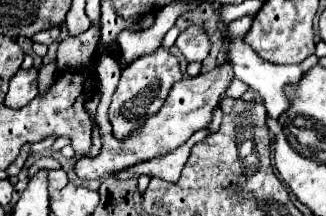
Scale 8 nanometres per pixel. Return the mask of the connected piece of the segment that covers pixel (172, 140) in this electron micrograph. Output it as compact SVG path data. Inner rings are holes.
M104 53L100 57L100 63L96 65L96 75L100 79L100 105L98 105L98 123L100 123L100 135L102 135L102 153L94 159L90 157L82 157L74 171L80 179L102 179L106 175L112 175L116 171L122 171L122 169L128 169L140 161L148 161L152 157L160 157L172 149L176 149L178 145L186 143L192 133L204 129L206 125L210 125L212 121L212 115L214 115L214 109L218 107L220 99L224 97L230 81L234 79L232 75L232 67L228 67L228 63L224 65L218 65L214 67L212 71L208 73L200 73L196 77L190 77L190 79L182 79L180 83L176 83L176 87L170 91L166 103L164 103L164 109L160 109L154 117L150 117L142 127L140 131L136 129L128 139L124 141L118 141L114 135L112 135L112 127L108 123L108 105L110 105L110 95L114 93L116 89L116 83L118 83L118 77L120 77L120 65L118 61L114 61L108 53Z

